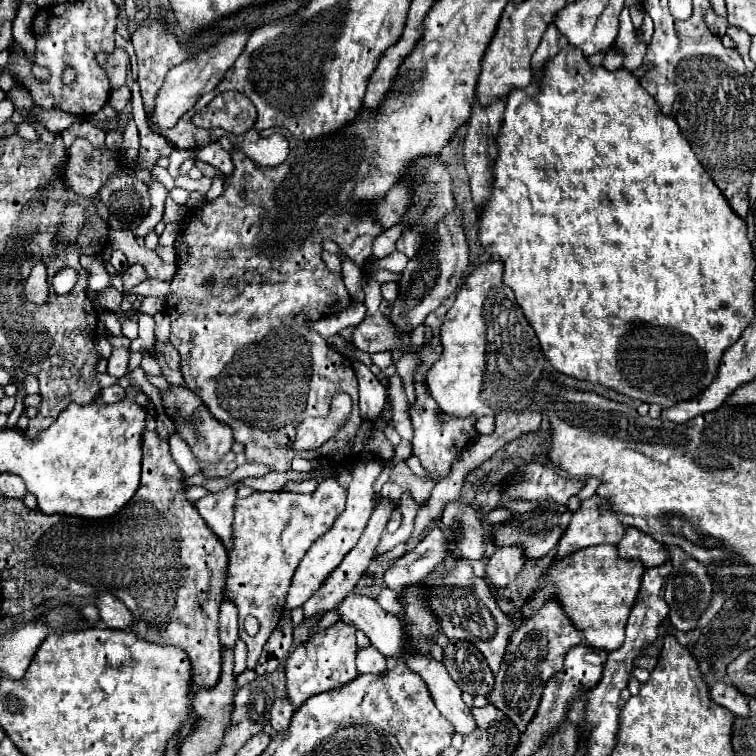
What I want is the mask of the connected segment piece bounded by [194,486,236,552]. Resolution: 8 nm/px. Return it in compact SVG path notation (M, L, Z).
M230 486L222 490L216 498L200 498L194 502L196 510L208 524L208 528L220 538L224 548L232 550L232 518L234 518L234 500L236 488Z

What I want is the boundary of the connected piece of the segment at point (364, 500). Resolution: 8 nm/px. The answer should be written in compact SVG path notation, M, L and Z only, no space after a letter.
M370 458L366 462L358 462L354 468L352 468L352 482L348 486L348 500L346 500L346 508L344 512L336 518L336 522L332 524L332 528L320 536L312 548L308 550L308 554L302 558L300 566L296 568L296 574L292 578L292 586L288 590L288 602L286 602L286 608L298 608L302 606L318 588L320 584L324 582L324 578L344 560L344 556L356 546L356 542L360 540L366 524L368 524L368 518L372 516L372 510L376 506L376 492L374 492L374 482L376 478L380 476L382 472L382 462L380 458Z

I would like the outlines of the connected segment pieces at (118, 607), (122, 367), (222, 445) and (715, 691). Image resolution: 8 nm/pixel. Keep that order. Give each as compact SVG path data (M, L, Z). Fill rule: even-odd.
M100 594L96 600L96 606L106 626L110 628L130 628L132 626L132 614L126 610L126 606L118 598L112 598L112 594L108 596Z
M114 348L108 358L108 374L114 378L122 378L128 368L128 348Z
M170 384L168 390L160 390L160 396L162 396L162 408L164 408L166 416L174 422L176 434L180 434L180 438L190 446L200 468L204 468L204 464L208 464L208 462L218 464L222 460L222 456L230 452L230 446L234 444L232 430L228 430L228 426L224 426L224 422L216 422L216 418L212 418L212 414L208 414L208 410L204 410L204 404L200 402L200 398L196 398L196 394L190 394L190 390L186 386Z
M716 682L710 690L712 700L724 708L728 708L734 716L744 716L748 718L750 714L750 706L748 706L748 698L744 698L744 694L740 694L740 690L736 690L734 686L726 684L726 682Z

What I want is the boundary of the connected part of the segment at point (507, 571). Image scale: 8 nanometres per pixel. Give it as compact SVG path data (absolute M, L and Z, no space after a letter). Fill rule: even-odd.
M504 546L494 552L488 562L488 578L496 588L504 588L514 582L526 564L526 554L522 546Z

